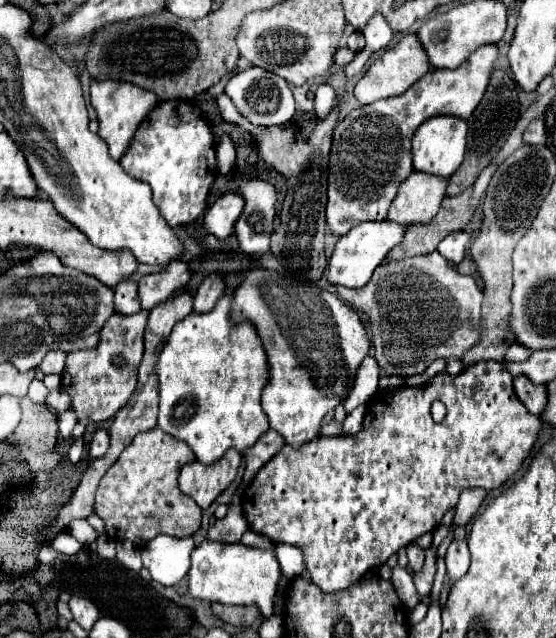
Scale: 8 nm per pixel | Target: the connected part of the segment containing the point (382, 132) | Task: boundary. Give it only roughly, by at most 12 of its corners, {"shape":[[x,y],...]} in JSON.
{"shape":[[499,48],[355,108],[333,134],[327,224],[385,220],[413,172],[411,138],[469,118]]}

